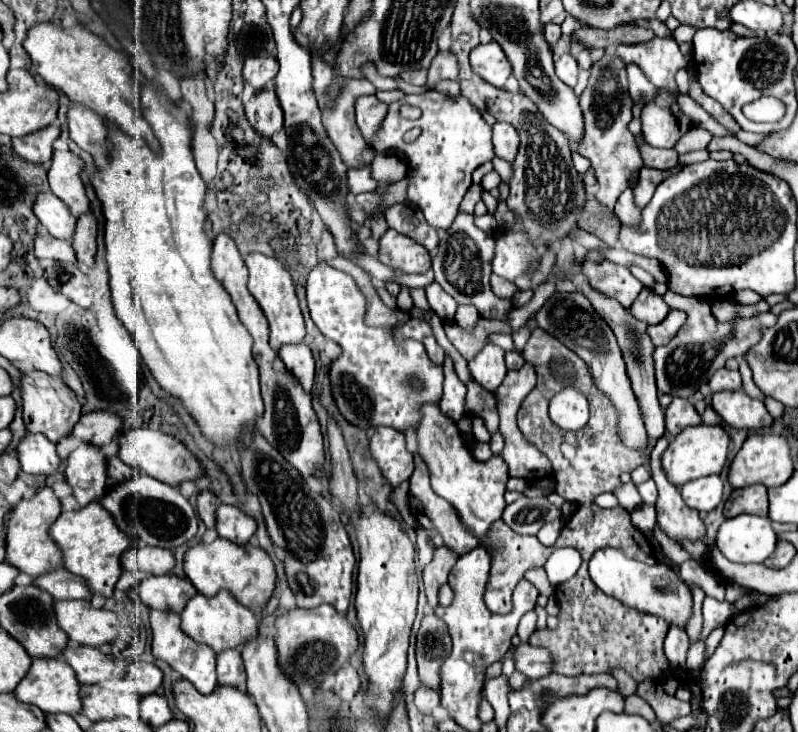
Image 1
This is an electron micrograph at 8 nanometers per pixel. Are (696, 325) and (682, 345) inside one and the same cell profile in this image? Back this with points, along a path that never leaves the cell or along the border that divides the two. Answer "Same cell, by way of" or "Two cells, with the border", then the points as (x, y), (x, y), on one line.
Same cell, by way of (693, 340)

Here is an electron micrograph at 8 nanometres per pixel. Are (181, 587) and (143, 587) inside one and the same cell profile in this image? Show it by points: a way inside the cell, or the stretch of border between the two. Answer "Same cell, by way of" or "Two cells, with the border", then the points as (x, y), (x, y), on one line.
Same cell, by way of (169, 589)

